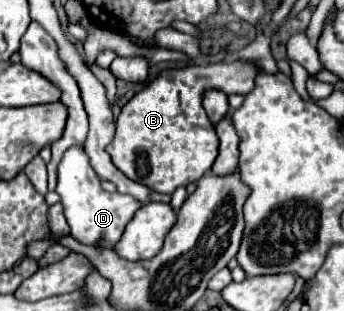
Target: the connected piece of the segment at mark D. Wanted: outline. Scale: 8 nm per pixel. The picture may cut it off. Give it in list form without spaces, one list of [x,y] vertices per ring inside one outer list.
[[[75,144],[71,146],[57,168],[57,194],[61,196],[61,204],[65,208],[65,218],[71,226],[71,234],[81,244],[97,244],[101,242],[105,248],[115,246],[115,242],[121,238],[127,222],[133,218],[137,208],[141,206],[135,198],[129,198],[127,194],[109,194],[101,188],[97,174],[93,174],[93,168],[87,162],[85,146]]]

